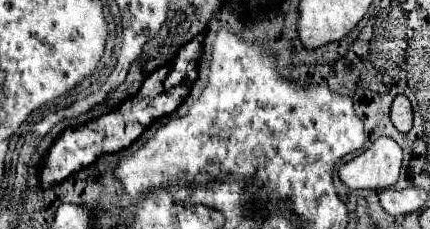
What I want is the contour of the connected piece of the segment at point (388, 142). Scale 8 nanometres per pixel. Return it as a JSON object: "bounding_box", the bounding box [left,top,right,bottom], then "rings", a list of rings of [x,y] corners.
{"bounding_box":[340,137,402,189],"rings":[[[378,137],[356,159],[340,167],[340,179],[350,189],[386,189],[398,181],[402,149],[390,137]]]}

